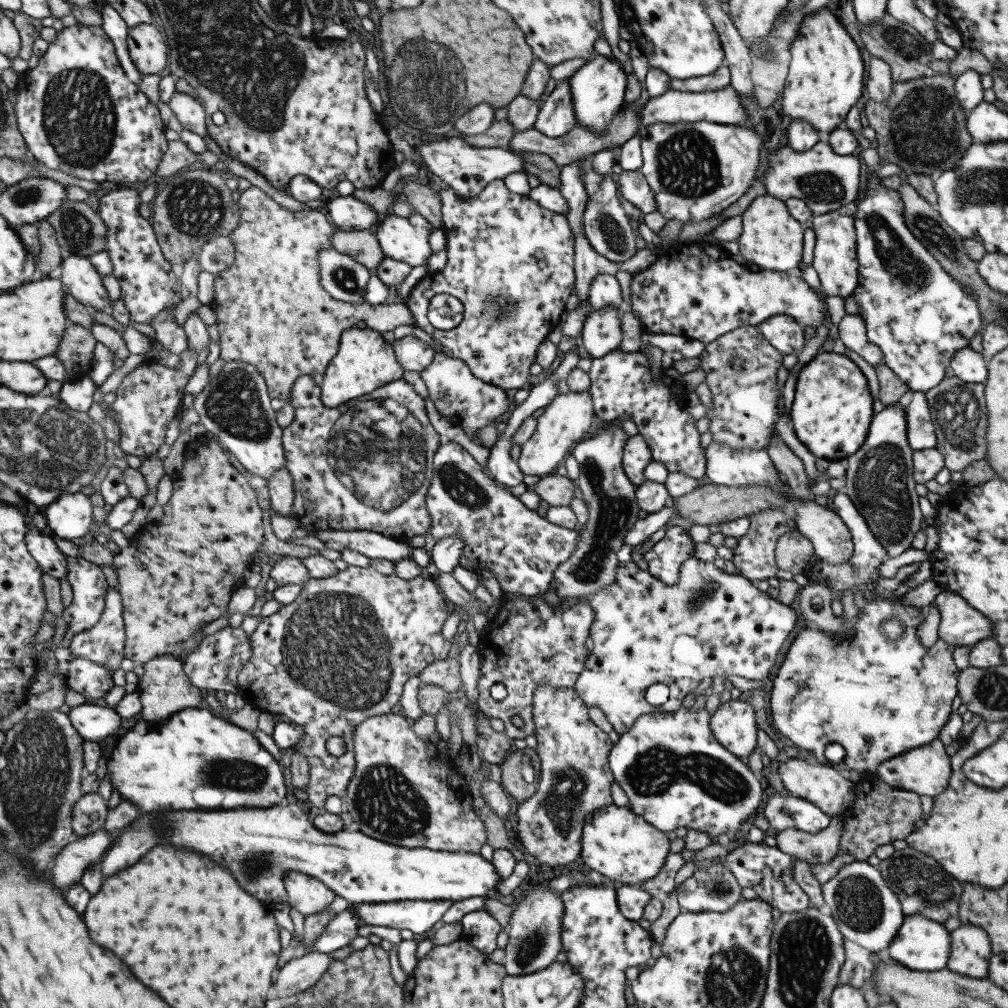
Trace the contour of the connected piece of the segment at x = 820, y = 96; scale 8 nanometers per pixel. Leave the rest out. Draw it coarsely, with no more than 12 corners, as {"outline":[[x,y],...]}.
{"outline":[[828,7],[789,44],[781,114],[823,136],[863,90],[857,44]]}

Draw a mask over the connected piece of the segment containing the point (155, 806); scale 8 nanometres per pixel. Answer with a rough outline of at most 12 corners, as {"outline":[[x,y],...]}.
{"outline":[[184,708],[118,737],[140,814],[266,809],[287,794],[252,733]]}

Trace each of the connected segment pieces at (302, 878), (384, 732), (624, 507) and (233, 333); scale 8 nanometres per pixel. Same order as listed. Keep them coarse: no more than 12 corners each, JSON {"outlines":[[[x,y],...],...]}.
{"outlines":[[[287,872],[289,906],[304,917],[323,912],[336,896],[322,882]],[[397,713],[353,731],[357,831],[479,854],[468,784]],[[596,424],[571,450],[587,507],[553,571],[565,604],[615,580],[615,552],[639,516],[621,468],[627,436]],[[255,186],[214,275],[219,357],[270,398],[323,374],[343,330],[413,326],[404,303],[336,301],[335,227]]]}

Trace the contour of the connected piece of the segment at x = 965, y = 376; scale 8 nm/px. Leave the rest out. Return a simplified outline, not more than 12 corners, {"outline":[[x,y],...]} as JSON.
{"outline":[[967,346],[951,357],[953,376],[984,383],[987,358]]}

